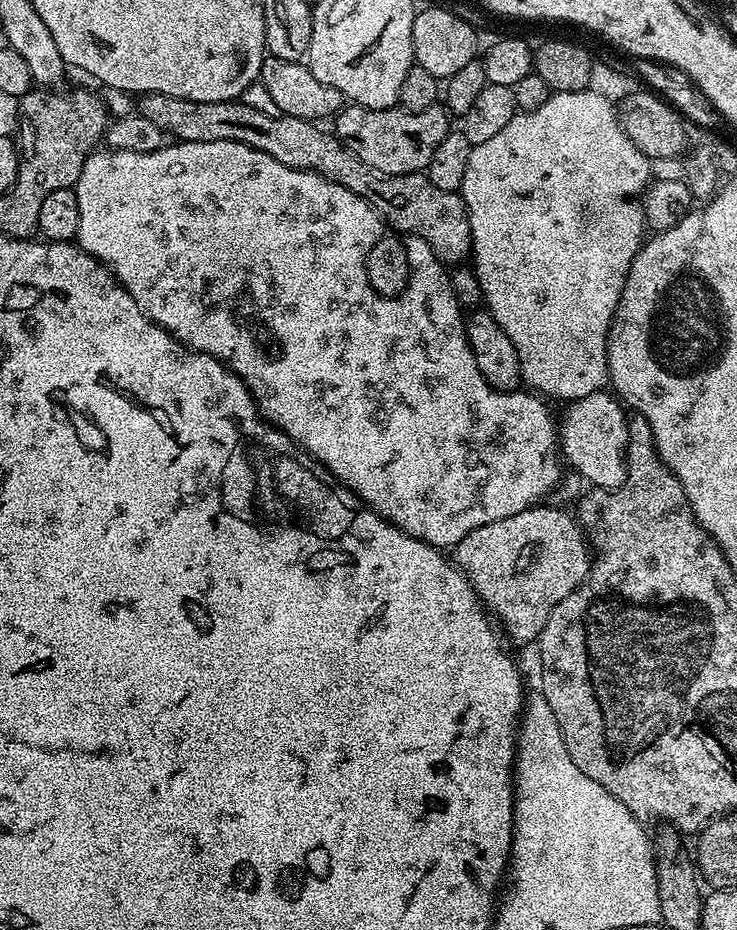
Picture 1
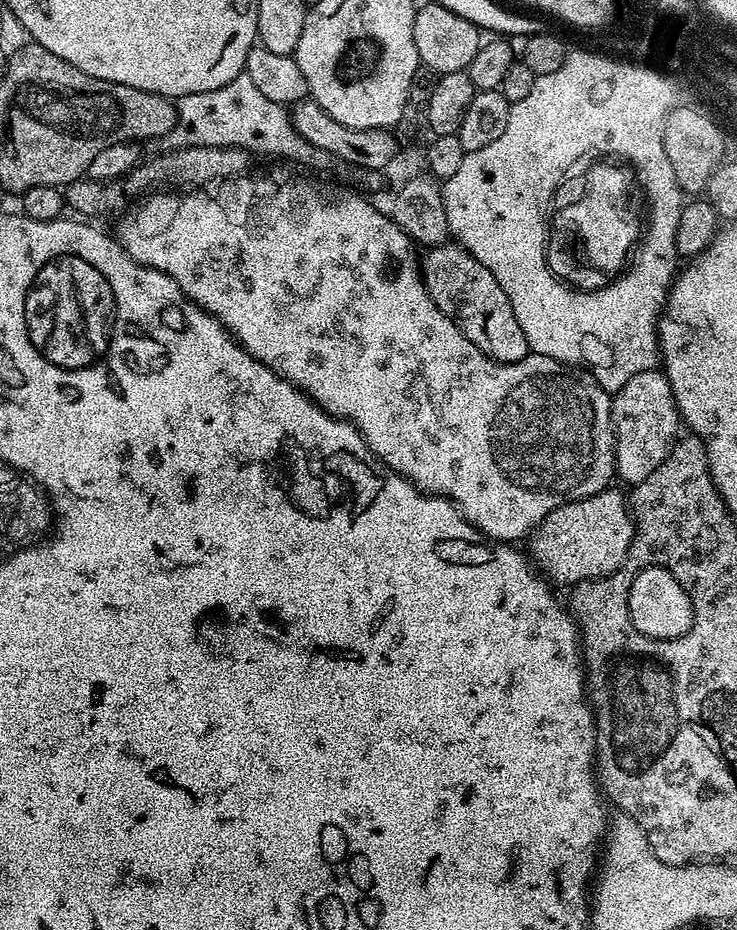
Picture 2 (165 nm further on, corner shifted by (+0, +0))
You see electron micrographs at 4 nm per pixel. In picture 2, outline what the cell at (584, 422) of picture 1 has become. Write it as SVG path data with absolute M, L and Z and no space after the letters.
M653 370L634 374L634 378L630 378L630 382L626 382L626 386L622 386L622 390L618 390L612 396L612 426L616 438L615 475L619 479L621 476L628 486L638 485L651 472L658 470L658 466L664 464L664 459L670 454L673 444L678 439L678 433L681 431L679 428L682 428L680 411L676 408L674 394L670 390L670 384L663 371Z

